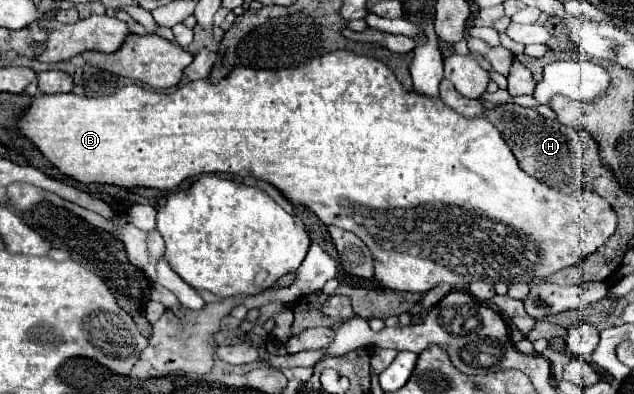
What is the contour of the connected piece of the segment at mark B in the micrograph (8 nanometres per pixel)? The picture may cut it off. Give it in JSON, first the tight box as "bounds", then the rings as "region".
{"bounds":[17,51,617,293],"region":[[[333,51],[329,55],[311,59],[305,65],[295,69],[279,69],[279,71],[265,71],[265,69],[251,69],[241,67],[233,69],[225,79],[217,85],[205,81],[189,81],[183,87],[171,93],[157,93],[143,89],[139,85],[125,85],[119,93],[109,97],[79,97],[75,93],[61,93],[61,95],[35,95],[31,97],[29,111],[17,119],[17,129],[23,137],[27,137],[47,159],[55,165],[63,175],[77,179],[79,183],[107,183],[121,189],[133,187],[151,187],[151,189],[175,189],[181,181],[189,177],[209,175],[209,173],[231,173],[231,175],[249,175],[253,173],[257,179],[263,179],[277,187],[293,205],[303,205],[313,211],[325,225],[337,225],[355,233],[371,251],[375,279],[393,291],[411,291],[411,293],[427,293],[431,287],[439,283],[473,283],[473,279],[485,279],[485,283],[531,283],[533,279],[545,279],[559,269],[571,267],[579,263],[585,255],[593,253],[601,247],[617,229],[617,215],[611,205],[589,189],[579,189],[575,193],[561,193],[551,189],[537,179],[529,177],[521,171],[519,163],[515,161],[513,153],[509,151],[507,143],[503,141],[501,133],[487,121],[487,117],[467,119],[453,109],[445,107],[441,99],[433,99],[421,93],[405,91],[395,75],[387,69],[385,63],[357,55],[351,51]]]}

